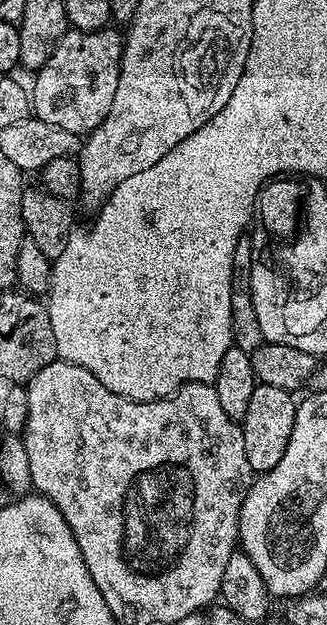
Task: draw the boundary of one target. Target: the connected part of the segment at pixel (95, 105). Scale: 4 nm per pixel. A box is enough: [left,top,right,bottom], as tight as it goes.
[31,28,123,136]

